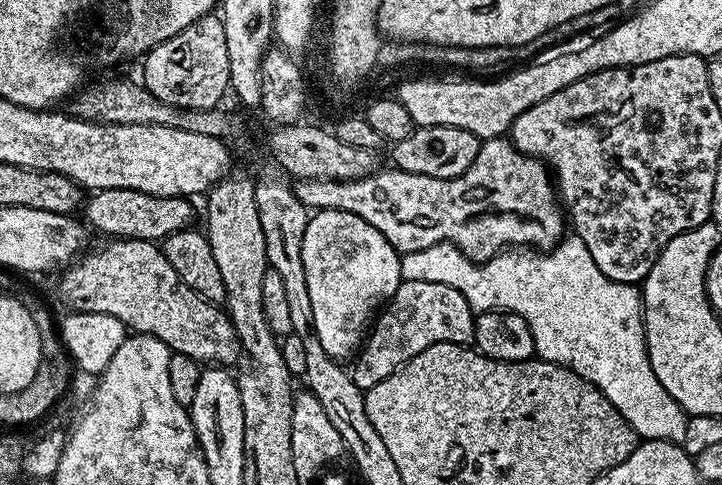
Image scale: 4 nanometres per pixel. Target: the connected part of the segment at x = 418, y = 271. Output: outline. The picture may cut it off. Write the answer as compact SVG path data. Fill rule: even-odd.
M565 235L555 248L545 251L543 255L536 250L505 250L483 262L467 260L452 244L435 244L422 250L403 253L400 257L400 279L410 282L442 282L442 286L454 286L454 290L466 298L476 314L503 310L526 318L534 338L536 356L564 368L572 368L579 376L586 378L586 382L602 390L614 410L626 418L641 441L665 440L678 445L682 442L689 415L682 405L670 398L670 394L666 394L666 386L658 382L658 374L654 374L654 366L650 366L644 337L641 289L635 284L623 284L606 278L606 274L594 266L590 250L586 250L576 235Z

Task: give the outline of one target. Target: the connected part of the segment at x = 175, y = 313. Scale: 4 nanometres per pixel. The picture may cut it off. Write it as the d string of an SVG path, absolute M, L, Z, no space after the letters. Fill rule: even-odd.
M112 238L104 243L108 244L94 249L93 252L85 251L79 259L59 273L60 296L69 304L67 307L71 311L110 314L110 318L118 318L118 322L122 322L125 329L158 338L173 352L186 354L186 358L208 366L232 366L241 359L240 342L236 339L227 311L190 290L190 286L186 286L186 282L178 278L178 270L174 270L174 266L166 262L166 254L159 243L119 238Z

